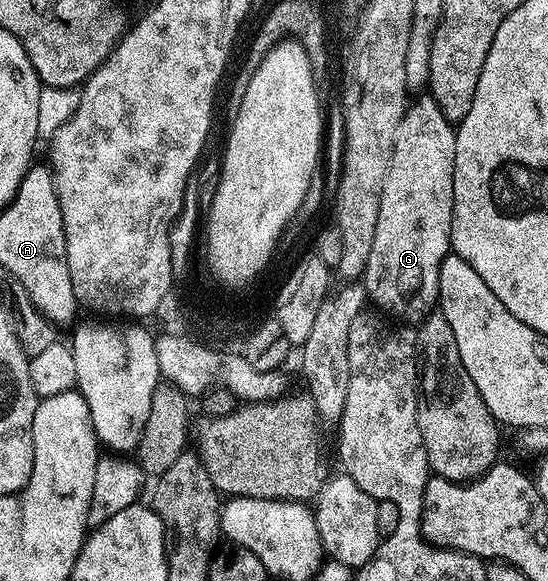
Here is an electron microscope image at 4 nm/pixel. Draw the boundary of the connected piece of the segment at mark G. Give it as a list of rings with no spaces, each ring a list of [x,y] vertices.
[[[423,93],[415,103],[413,100],[407,106],[404,117],[400,121],[400,129],[396,129],[392,161],[388,165],[388,177],[384,181],[384,191],[380,198],[376,235],[373,238],[373,244],[365,252],[364,286],[369,302],[375,303],[379,307],[377,310],[383,316],[394,321],[401,321],[403,324],[421,324],[426,316],[438,307],[440,265],[444,257],[452,251],[450,234],[454,216],[452,181],[456,161],[455,130],[455,124],[447,121],[440,105],[429,93]]]

